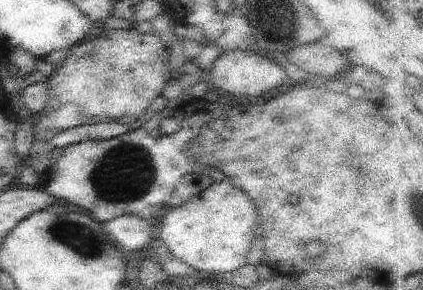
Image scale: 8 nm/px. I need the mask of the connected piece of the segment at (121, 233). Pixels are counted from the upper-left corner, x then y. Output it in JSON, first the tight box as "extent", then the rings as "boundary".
{"extent":[103,215,153,252],"boundary":[[[136,215],[118,216],[103,225],[123,250],[138,252],[150,244],[153,224]]]}

